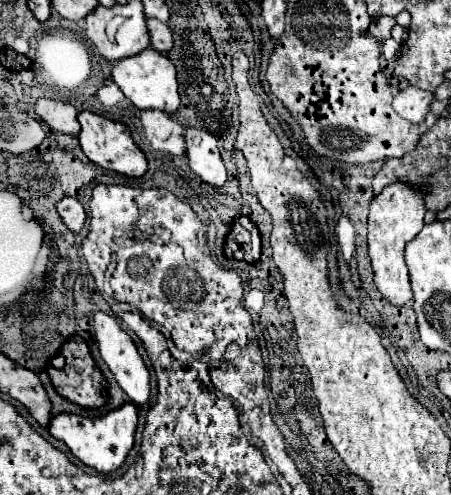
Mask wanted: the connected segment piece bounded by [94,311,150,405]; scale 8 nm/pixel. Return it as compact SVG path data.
M102 311L94 313L94 331L96 331L94 339L100 347L100 355L106 361L106 365L110 367L110 371L114 373L118 385L126 391L126 395L134 403L138 403L138 405L148 403L148 399L150 399L150 371L144 365L144 359L140 357L140 353L138 353L134 341L130 339L130 335L116 323L114 317L110 317L108 313L102 313Z

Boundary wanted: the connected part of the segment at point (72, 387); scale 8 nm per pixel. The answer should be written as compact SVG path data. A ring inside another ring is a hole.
M72 337L70 341L66 341L60 347L60 353L66 357L66 367L64 369L56 369L52 365L48 365L48 375L52 379L52 385L56 387L58 395L80 405L86 409L98 409L102 405L106 405L108 401L108 381L104 379L102 371L98 369L96 361L90 355L90 347L82 337Z

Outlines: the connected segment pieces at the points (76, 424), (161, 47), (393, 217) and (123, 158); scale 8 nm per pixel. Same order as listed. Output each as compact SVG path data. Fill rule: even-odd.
M126 403L98 419L88 419L88 417L78 417L78 415L68 415L68 413L56 415L56 417L52 417L48 431L58 441L64 441L68 445L68 449L74 453L74 457L80 459L84 465L88 465L100 473L110 473L110 471L120 469L124 459L132 451L136 427L138 427L136 405Z
M148 19L148 31L152 37L152 47L160 53L166 53L172 49L174 39L172 39L172 31L166 23L160 23L156 19Z
M396 179L390 185L382 189L380 195L376 195L370 203L370 215L368 215L368 253L374 267L374 283L378 291L392 303L392 305L404 305L408 299L412 299L410 289L410 275L404 259L404 247L408 241L412 241L422 225L424 225L424 189L416 189L404 179Z
M82 111L78 115L78 121L82 125L82 131L78 135L80 147L82 147L82 151L86 153L86 157L92 163L100 165L102 169L112 169L112 171L128 175L128 177L142 177L146 173L146 169L148 169L146 155L132 141L130 129L124 123L116 123L116 121L104 119L104 117L100 117L96 113L88 113L88 111Z

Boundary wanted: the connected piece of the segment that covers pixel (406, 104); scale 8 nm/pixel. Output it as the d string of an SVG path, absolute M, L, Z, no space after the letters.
M408 85L406 89L398 91L394 97L392 107L400 117L404 117L408 123L422 123L426 115L430 113L430 105L434 101L432 91L424 91L416 85Z

